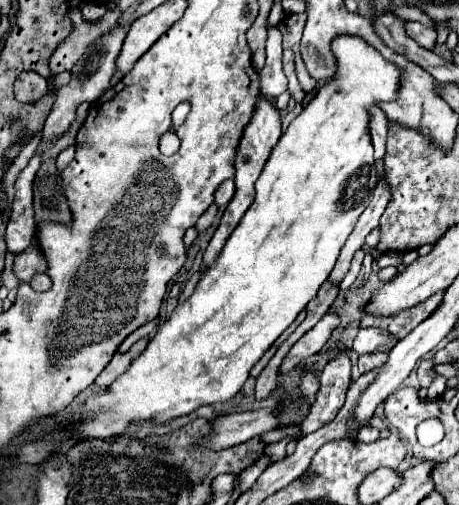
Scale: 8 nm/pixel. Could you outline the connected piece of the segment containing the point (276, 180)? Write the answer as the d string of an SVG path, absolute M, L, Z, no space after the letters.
M342 33L332 41L332 53L336 53L334 79L326 81L316 91L314 99L282 133L256 181L254 205L244 213L238 227L228 237L218 261L204 277L200 277L192 297L172 311L140 357L132 361L130 369L106 387L102 395L86 399L86 411L82 415L86 425L82 437L110 441L112 435L122 433L132 421L152 419L164 423L188 415L200 405L228 401L240 391L252 365L296 319L306 303L316 297L320 285L328 279L342 245L362 211L368 207L372 189L378 181L372 139L368 133L368 107L396 99L396 89L400 89L400 69L396 69L396 65L386 65L386 59L362 37L344 37Z

